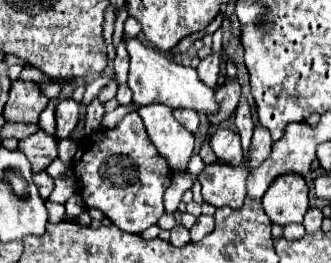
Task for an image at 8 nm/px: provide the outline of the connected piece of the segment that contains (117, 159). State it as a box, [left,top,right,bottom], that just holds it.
[74,113,170,233]

